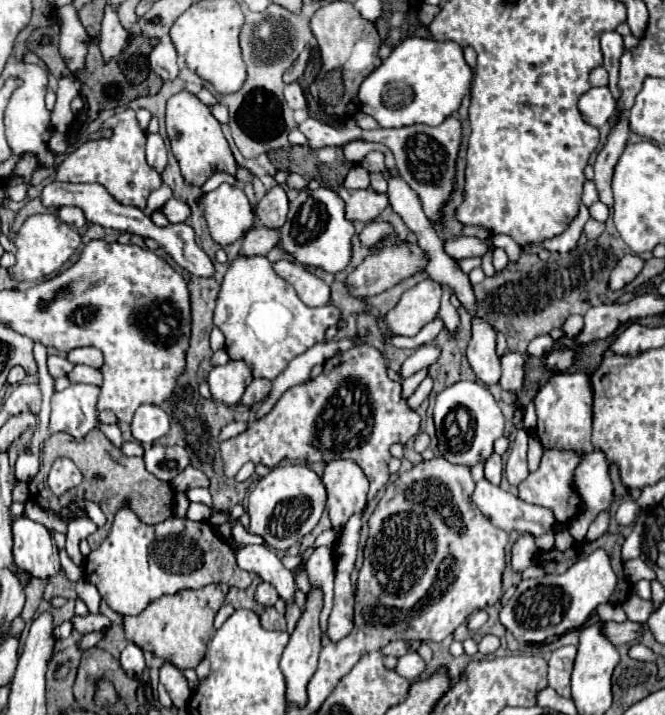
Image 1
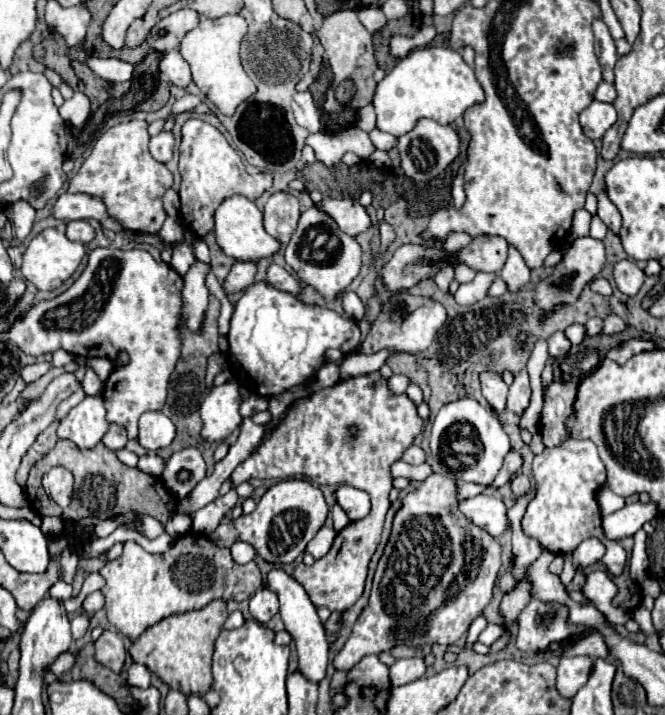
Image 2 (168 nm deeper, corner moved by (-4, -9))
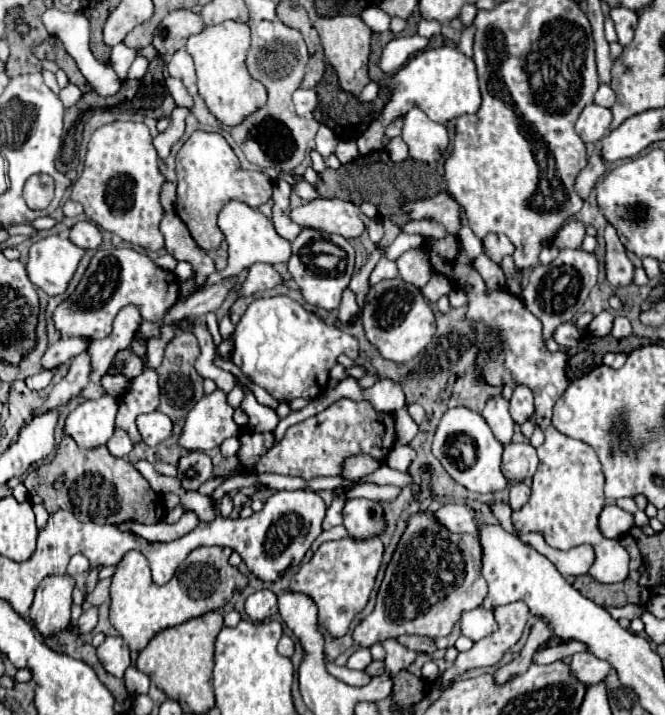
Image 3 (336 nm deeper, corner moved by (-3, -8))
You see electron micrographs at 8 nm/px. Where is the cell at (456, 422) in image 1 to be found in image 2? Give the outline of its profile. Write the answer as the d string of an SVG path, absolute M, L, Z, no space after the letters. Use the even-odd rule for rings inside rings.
M460 398L442 406L438 416L434 418L430 450L434 462L442 470L448 468L450 476L454 476L456 480L490 486L502 466L504 456L510 452L510 440L498 416L490 408L480 406L474 398Z

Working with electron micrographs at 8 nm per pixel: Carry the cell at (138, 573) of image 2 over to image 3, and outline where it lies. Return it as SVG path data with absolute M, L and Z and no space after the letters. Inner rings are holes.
M197 547L185 557L169 583L157 585L151 579L147 557L139 551L127 551L111 581L109 619L129 649L141 651L161 629L179 625L207 611L221 609L227 601L231 601L235 591L245 589L249 585L249 577L229 565L229 555L229 547Z

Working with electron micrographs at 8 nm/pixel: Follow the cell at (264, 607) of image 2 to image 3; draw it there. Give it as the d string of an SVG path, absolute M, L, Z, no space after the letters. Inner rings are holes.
M269 589L255 591L247 597L245 603L245 613L249 615L251 621L265 621L267 617L277 613L277 597Z

